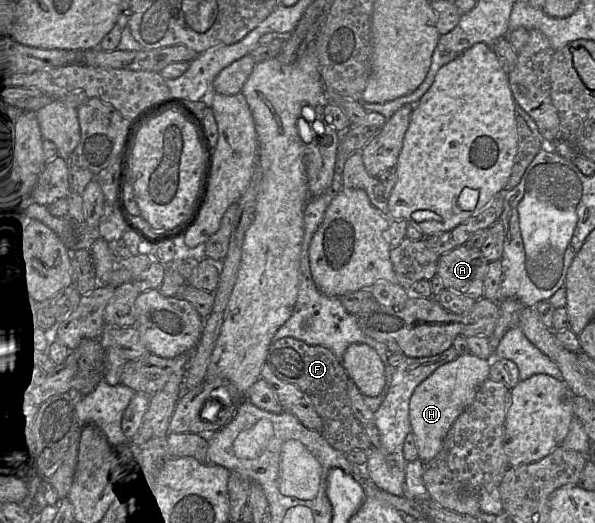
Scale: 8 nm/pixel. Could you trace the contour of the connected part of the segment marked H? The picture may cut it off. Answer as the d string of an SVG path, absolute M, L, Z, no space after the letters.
M472 353L438 367L414 390L409 404L409 419L415 436L418 459L423 464L432 460L442 449L445 437L455 420L474 402L482 383L489 378L491 360Z

